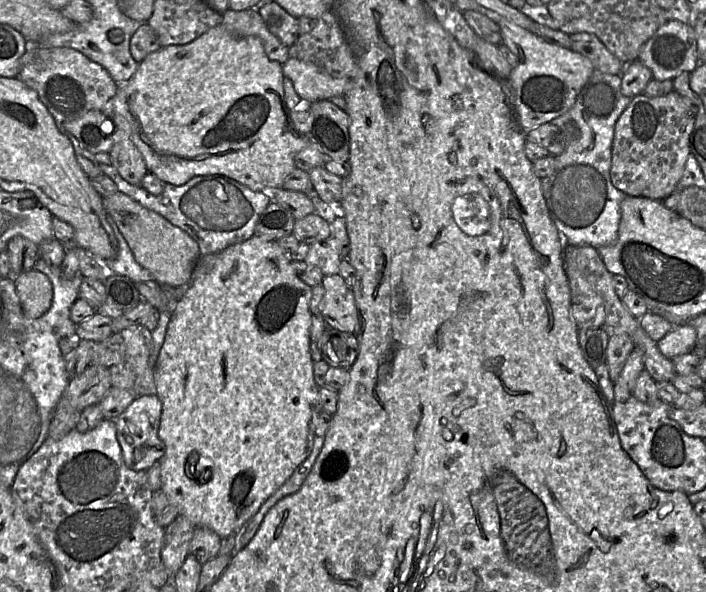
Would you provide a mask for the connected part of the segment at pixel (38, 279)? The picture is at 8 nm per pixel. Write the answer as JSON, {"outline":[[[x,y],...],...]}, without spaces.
{"outline":[[[30,269],[15,278],[14,284],[22,312],[26,318],[37,319],[48,311],[53,290],[46,275]]]}

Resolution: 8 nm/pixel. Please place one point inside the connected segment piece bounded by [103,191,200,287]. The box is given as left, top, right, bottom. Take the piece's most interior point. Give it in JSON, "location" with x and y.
{"location":[170,254]}

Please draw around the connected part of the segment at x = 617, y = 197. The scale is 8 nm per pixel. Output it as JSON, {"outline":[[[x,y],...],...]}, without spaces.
{"outline":[[[594,70],[587,83],[578,94],[573,106],[551,123],[562,130],[569,121],[574,121],[580,136],[567,141],[565,150],[555,156],[553,171],[541,179],[543,197],[552,222],[564,240],[564,245],[588,245],[594,248],[608,246],[615,242],[621,218],[620,204],[627,194],[613,186],[610,178],[612,144],[615,124],[632,98],[621,92],[621,75],[607,74]]]}

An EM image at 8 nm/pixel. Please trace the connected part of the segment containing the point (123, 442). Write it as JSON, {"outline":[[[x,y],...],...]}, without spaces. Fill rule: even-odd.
{"outline":[[[157,395],[136,397],[131,404],[115,418],[116,437],[125,465],[132,470],[147,470],[164,454],[165,446],[158,435],[162,402]]]}

